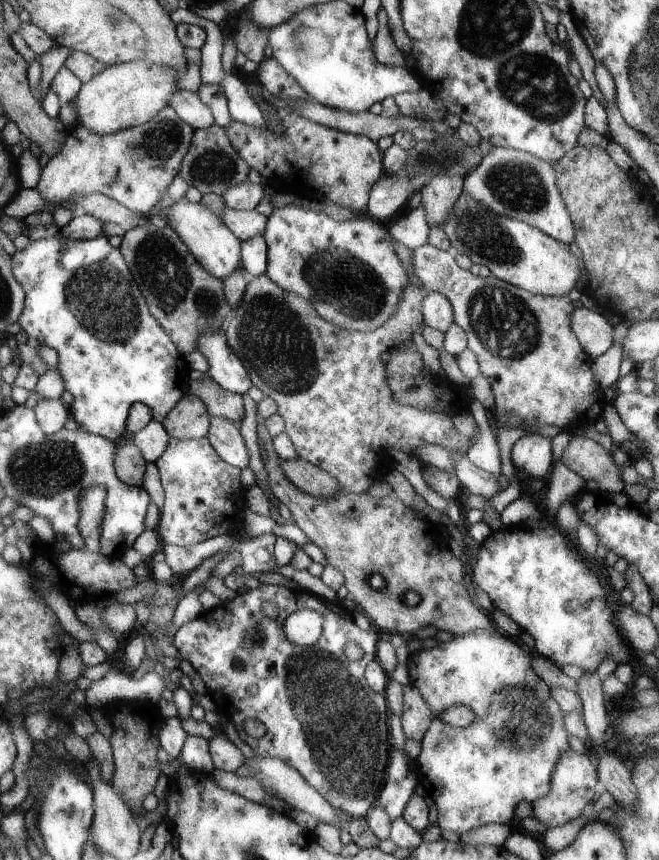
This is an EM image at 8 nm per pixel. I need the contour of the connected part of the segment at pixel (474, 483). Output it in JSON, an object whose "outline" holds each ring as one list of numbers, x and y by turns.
{"outline":[[466,454,455,460,454,469,461,487,465,487,470,495,482,495,491,500,502,491,498,477,474,466]]}

